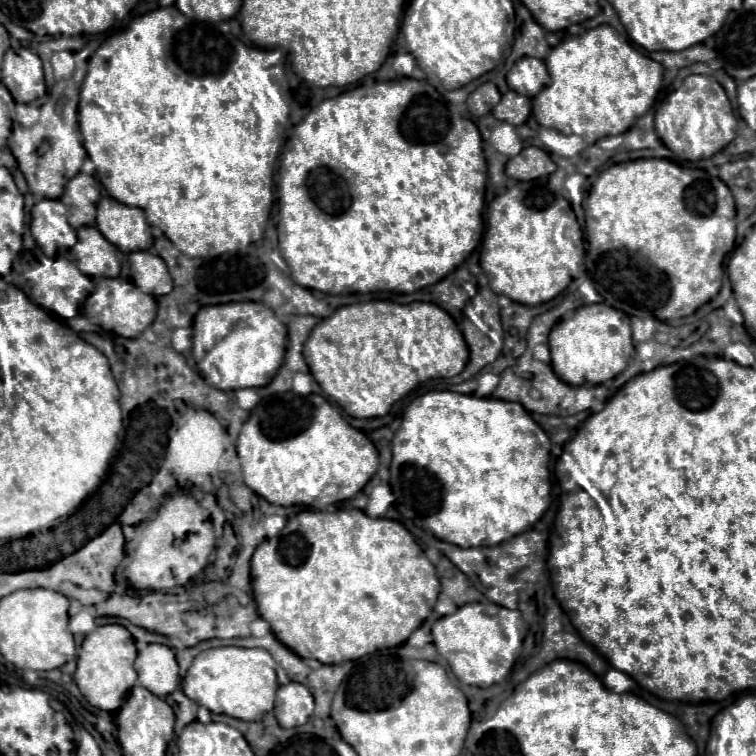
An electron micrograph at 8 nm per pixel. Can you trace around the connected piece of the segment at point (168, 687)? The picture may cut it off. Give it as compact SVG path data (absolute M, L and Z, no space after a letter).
M147 645L135 661L139 685L157 697L173 693L179 685L179 667L175 653L165 645Z

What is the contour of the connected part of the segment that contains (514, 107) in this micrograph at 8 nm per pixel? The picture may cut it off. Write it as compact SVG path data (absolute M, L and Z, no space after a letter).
M507 91L501 101L493 107L493 115L499 119L499 121L507 121L511 125L523 125L527 121L531 113L531 107L529 107L529 101L527 97L515 93L515 91Z

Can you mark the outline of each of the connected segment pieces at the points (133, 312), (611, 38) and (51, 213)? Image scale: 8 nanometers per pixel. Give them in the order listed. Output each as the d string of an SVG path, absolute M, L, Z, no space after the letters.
M99 277L95 291L91 293L91 297L86 299L82 312L93 321L93 324L101 325L107 331L113 331L121 337L139 337L155 319L157 315L157 303L151 295L143 293L137 285L117 277L117 279L105 279Z
M599 25L561 41L545 63L551 81L533 99L537 123L565 135L579 135L589 145L605 135L621 135L631 129L653 107L663 81L663 65L639 53L611 25Z
M43 199L31 209L31 235L53 257L59 249L71 249L77 243L75 229L67 223L67 207L59 199Z

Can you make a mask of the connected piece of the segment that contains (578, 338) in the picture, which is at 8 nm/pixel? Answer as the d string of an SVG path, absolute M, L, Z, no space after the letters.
M603 303L579 307L573 317L555 325L549 335L549 349L553 371L569 385L605 383L619 375L633 355L629 317Z

